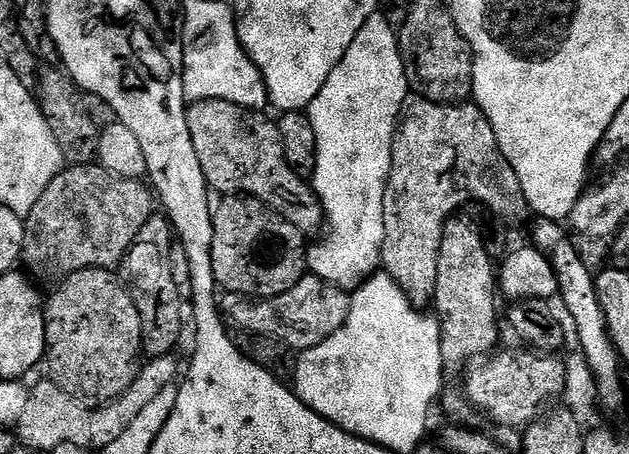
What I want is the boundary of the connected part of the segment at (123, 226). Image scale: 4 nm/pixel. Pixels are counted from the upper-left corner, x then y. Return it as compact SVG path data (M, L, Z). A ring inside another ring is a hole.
M71 164L63 168L46 187L38 204L25 218L23 253L25 270L37 281L61 283L82 269L119 266L133 246L141 229L149 224L155 198L151 188L141 180L122 179L109 173L100 164Z

